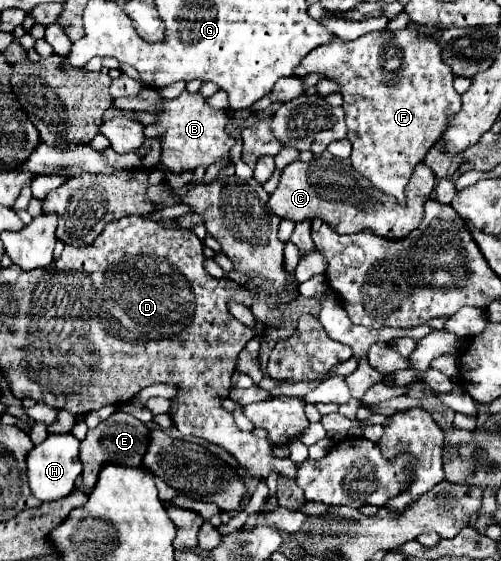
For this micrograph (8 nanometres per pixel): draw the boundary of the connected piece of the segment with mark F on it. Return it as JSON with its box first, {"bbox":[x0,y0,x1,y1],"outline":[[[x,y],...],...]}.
{"bbox":[295,29,461,201],"outline":[[[415,29],[375,31],[375,33],[367,33],[367,35],[363,35],[363,37],[355,39],[355,41],[349,41],[349,43],[345,43],[345,41],[341,41],[341,39],[335,39],[335,41],[329,43],[329,45],[321,45],[321,47],[313,49],[307,57],[301,59],[299,67],[295,67],[295,75],[297,75],[297,77],[303,77],[309,74],[310,71],[327,73],[327,77],[331,77],[333,81],[337,81],[337,83],[341,85],[345,123],[347,123],[347,129],[349,129],[347,139],[349,139],[351,145],[353,145],[353,153],[351,153],[351,163],[353,163],[353,167],[355,167],[363,177],[367,177],[379,191],[389,193],[389,195],[397,197],[399,201],[403,201],[403,199],[405,199],[405,185],[407,185],[407,181],[409,181],[415,165],[417,165],[417,163],[427,155],[427,151],[437,143],[439,135],[443,133],[443,129],[445,129],[445,125],[447,125],[449,115],[453,115],[453,113],[457,113],[457,111],[461,109],[461,95],[453,89],[453,73],[451,73],[451,67],[447,67],[447,65],[443,63],[443,59],[441,59],[441,47],[437,45],[437,41],[431,39],[431,37],[427,37],[427,35],[421,33],[421,31],[415,31]]]}

